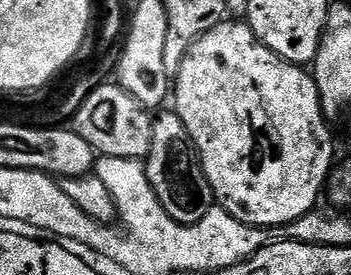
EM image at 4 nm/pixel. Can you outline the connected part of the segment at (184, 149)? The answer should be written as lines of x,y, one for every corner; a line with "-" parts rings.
173,110
159,111
153,117
153,122
150,152
144,157
148,182
164,210
177,224
199,224
215,207
216,201
212,186
202,169
202,162
198,159
194,140
178,113

